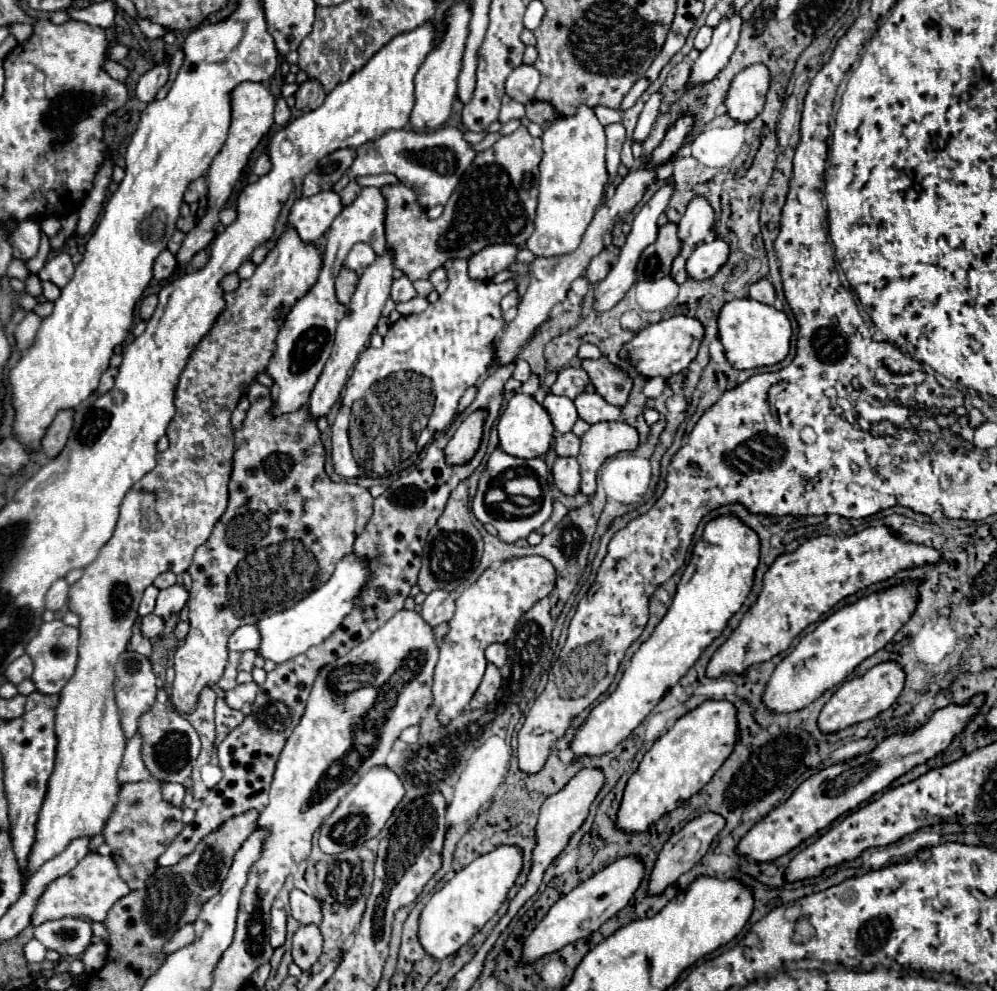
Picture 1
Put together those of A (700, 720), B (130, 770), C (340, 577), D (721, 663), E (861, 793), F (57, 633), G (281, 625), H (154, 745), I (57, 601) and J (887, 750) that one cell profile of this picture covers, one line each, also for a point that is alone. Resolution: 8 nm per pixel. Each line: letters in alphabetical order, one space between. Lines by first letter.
A
B
C G
D
E J
F
H
I

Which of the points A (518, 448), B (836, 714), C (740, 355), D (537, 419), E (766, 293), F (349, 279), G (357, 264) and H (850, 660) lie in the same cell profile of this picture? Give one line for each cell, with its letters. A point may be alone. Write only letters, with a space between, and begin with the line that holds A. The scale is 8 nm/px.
A D
B
C
E
F
G
H

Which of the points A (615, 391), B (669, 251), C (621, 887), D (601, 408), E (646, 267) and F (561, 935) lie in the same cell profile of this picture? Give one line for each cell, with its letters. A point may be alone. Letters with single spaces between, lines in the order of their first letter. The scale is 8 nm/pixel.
A
B E
C F
D

